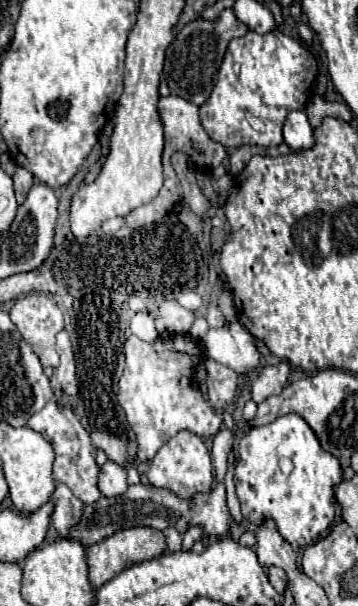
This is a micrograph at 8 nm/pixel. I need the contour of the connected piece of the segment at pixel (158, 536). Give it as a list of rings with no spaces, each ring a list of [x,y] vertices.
[[[131,527],[131,529],[117,531],[111,537],[105,537],[103,541],[85,547],[85,559],[87,559],[87,567],[89,567],[89,583],[93,585],[93,589],[99,589],[105,581],[113,579],[123,569],[143,563],[143,561],[149,561],[153,557],[159,557],[163,551],[165,551],[165,537],[157,529]]]

